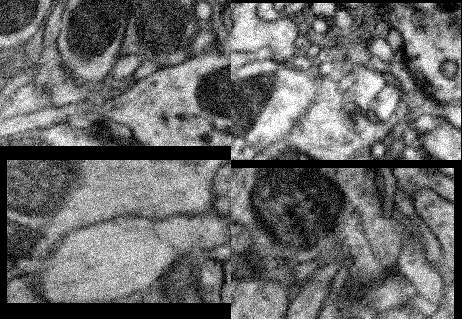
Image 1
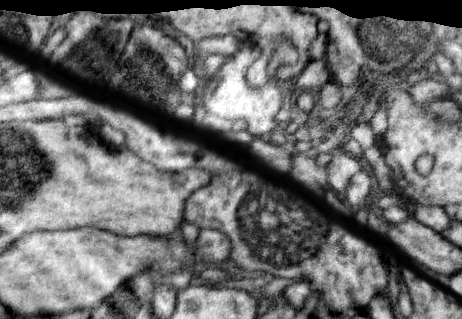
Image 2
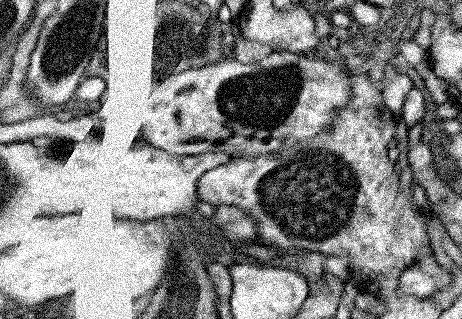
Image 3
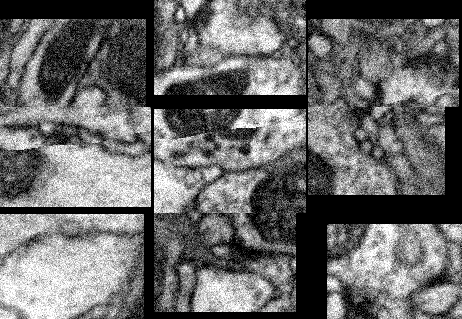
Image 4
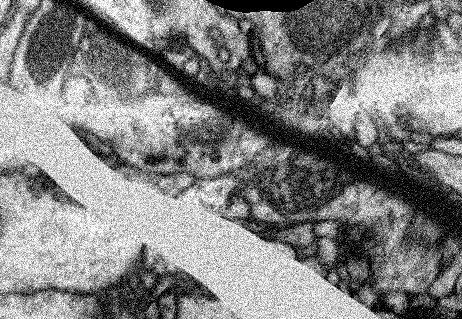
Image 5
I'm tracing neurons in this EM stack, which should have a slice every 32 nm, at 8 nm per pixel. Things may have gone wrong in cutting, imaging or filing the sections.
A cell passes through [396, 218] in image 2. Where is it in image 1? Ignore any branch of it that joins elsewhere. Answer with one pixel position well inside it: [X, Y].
[425, 123]

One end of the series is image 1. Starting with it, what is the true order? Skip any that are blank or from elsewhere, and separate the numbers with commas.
1, 2, 3, 5, 4

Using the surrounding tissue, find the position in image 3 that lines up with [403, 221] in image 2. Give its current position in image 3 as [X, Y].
[457, 131]

